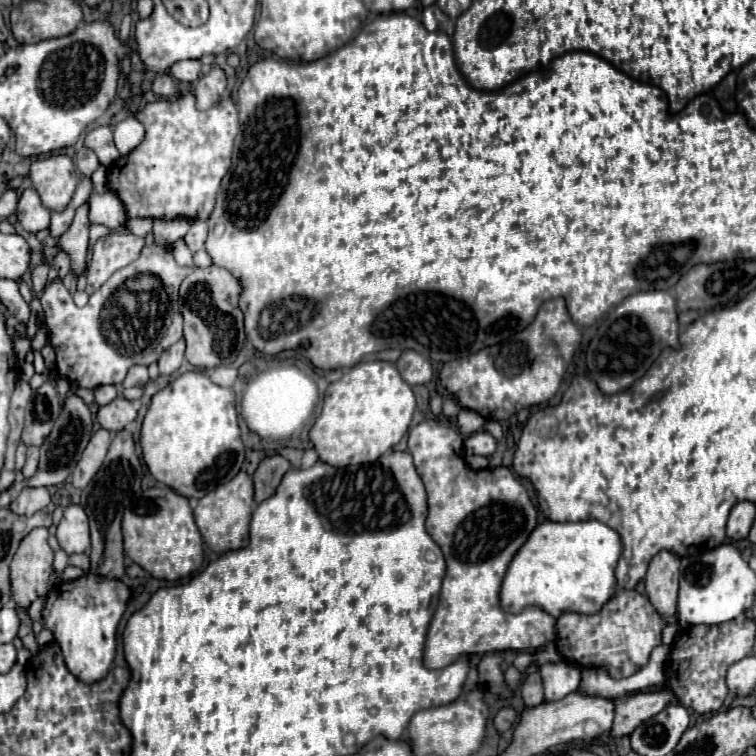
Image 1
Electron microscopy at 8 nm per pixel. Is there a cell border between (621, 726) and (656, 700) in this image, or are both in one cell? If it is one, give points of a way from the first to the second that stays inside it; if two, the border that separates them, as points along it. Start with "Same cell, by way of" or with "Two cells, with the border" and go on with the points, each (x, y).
Same cell, by way of (637, 714), (646, 704)

